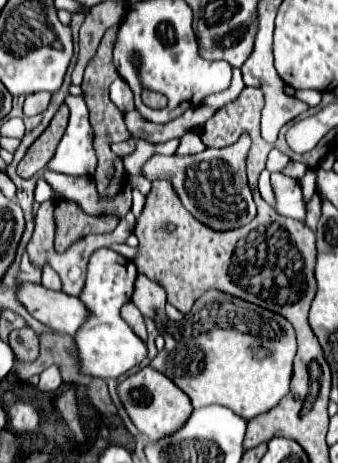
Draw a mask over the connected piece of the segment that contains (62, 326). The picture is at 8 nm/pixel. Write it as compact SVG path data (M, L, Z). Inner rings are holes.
M23 283L19 289L19 301L37 321L57 333L75 335L75 331L87 321L89 315L79 297L67 295L63 291L51 291L43 285Z

